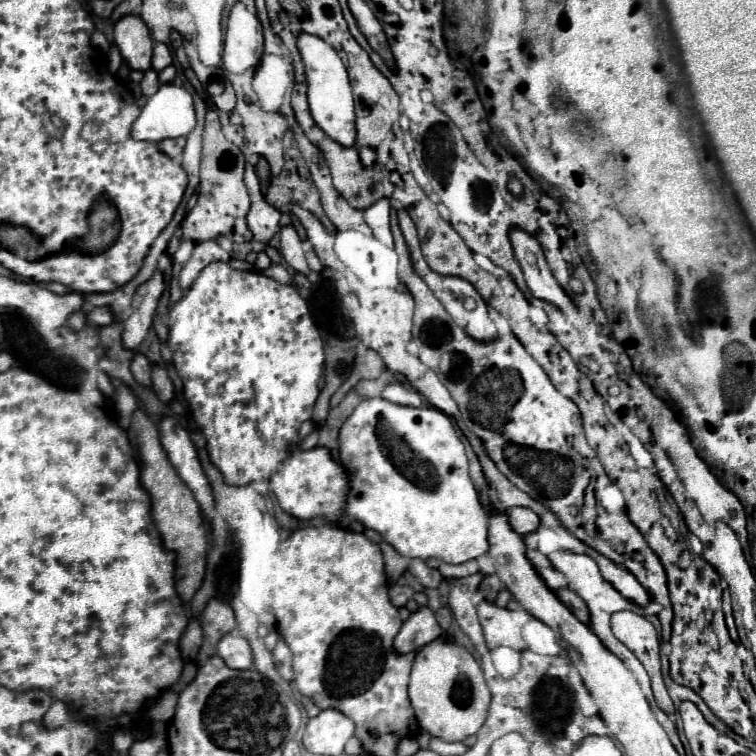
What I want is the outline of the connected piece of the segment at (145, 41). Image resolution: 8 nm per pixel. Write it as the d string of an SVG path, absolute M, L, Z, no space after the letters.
M125 15L115 23L115 45L131 69L151 69L153 39L139 15Z

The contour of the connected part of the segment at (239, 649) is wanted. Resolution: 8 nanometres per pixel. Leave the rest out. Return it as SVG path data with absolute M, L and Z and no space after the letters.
M227 633L217 643L217 655L231 669L251 669L251 647L237 633Z

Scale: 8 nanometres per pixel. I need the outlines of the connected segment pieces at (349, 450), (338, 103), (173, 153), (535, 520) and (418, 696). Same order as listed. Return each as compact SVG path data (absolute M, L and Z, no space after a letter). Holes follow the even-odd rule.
M375 397L375 399L363 399L363 401L361 401L361 403L359 403L359 405L353 409L353 413L347 417L347 421L341 425L337 443L339 443L339 461L341 461L341 465L345 467L347 477L349 477L349 493L347 493L347 503L345 503L345 517L347 517L349 521L359 521L363 527L367 527L367 529L373 529L373 531L381 533L381 537L383 537L383 539L385 539L389 545L393 545L393 549L395 549L399 555L403 555L403 557L419 557L419 559L429 559L429 557L435 557L435 559L443 559L445 563L465 563L465 561L469 561L469 559L475 559L475 557L479 557L479 555L487 553L487 549L489 549L489 543L487 543L487 527L489 527L489 517L487 517L485 509L481 507L481 503L479 503L479 495L477 495L477 491L475 491L475 487L473 487L473 483L471 483L471 479L469 479L469 463L467 463L465 447L463 447L461 439L457 437L457 433L455 433L455 427L453 427L453 423L451 423L451 419L449 419L445 413L439 413L439 409L435 409L435 407L423 407L423 409L415 409L415 407L399 407L399 405L393 405L393 403L389 403L389 401L381 399L381 397ZM381 415L385 415L385 417L387 417L389 425L387 425L387 423L381 423L381 425L379 425Z
M299 33L297 37L297 49L305 63L305 77L307 77L307 99L309 99L309 111L313 121L337 143L351 147L355 145L355 101L347 77L347 69L331 45L327 45L323 39Z
M183 137L171 139L171 141L161 141L161 143L157 145L157 149L163 151L163 153L165 153L167 157L171 157L171 159L177 159L177 157L181 155L183 147L185 147L185 139L183 139Z
M515 507L515 509L507 509L507 517L511 527L519 533L519 535L527 535L531 531L535 531L539 527L539 517L527 509L527 507Z
M447 633L415 651L409 699L421 729L443 741L463 741L485 723L491 693L475 657Z

